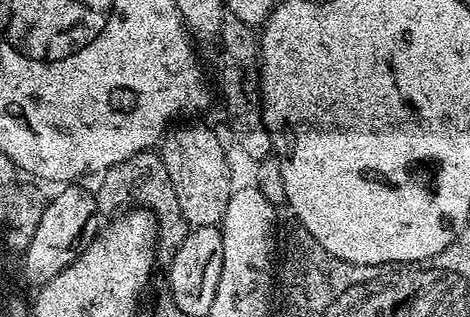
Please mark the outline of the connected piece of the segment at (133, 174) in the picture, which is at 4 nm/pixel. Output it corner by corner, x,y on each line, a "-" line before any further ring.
152,150
134,154
114,166
105,168
102,179
104,181
100,184
100,192
95,193
97,213
112,212
108,214
116,214
125,206
147,208
156,217
157,265
171,264
174,254
178,254
178,246
182,246
182,242
186,242
190,229
182,218
182,210
178,206
178,198
174,194
174,186
170,182
170,174
166,174
166,166
159,155

